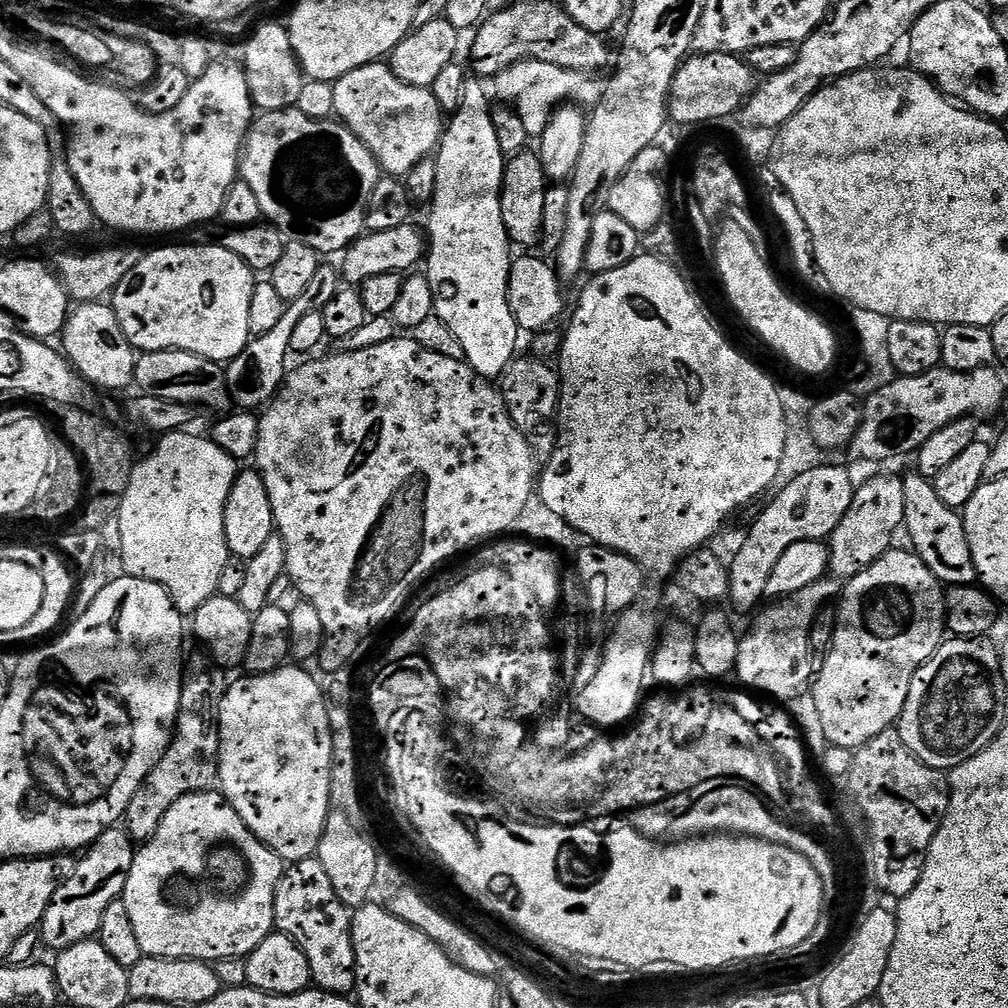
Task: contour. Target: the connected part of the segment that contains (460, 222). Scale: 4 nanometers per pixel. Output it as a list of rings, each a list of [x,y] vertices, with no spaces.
[[[480,78],[465,79],[462,102],[458,110],[451,113],[434,153],[438,186],[430,201],[432,213],[428,216],[428,228],[426,227],[426,275],[436,299],[434,315],[446,322],[446,326],[450,326],[454,338],[458,338],[458,343],[462,346],[464,360],[475,370],[476,375],[492,382],[504,373],[511,360],[517,359],[516,343],[522,339],[522,333],[516,325],[508,301],[508,279],[514,248],[502,222],[500,201],[506,159],[502,146],[498,146],[498,134],[494,131],[492,117],[494,104],[493,101],[488,101],[484,84],[485,81]]]

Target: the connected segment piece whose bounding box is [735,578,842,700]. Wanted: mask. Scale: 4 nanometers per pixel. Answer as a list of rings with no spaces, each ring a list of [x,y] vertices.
[[[825,578],[814,582],[814,586],[806,586],[806,590],[798,590],[786,600],[773,603],[768,606],[772,608],[766,609],[764,613],[761,611],[751,621],[752,629],[745,636],[743,633],[739,637],[740,649],[735,675],[740,676],[741,682],[745,684],[741,685],[757,693],[765,692],[768,696],[777,696],[780,700],[792,700],[803,692],[805,695],[814,676],[812,644],[808,641],[812,636],[812,623],[815,622],[820,607],[831,596],[839,597],[841,592],[842,584],[839,579]]]

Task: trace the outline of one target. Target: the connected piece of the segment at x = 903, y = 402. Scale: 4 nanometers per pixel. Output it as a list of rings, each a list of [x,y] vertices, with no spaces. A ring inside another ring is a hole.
[[[937,366],[917,376],[897,375],[888,385],[863,401],[864,413],[852,439],[850,452],[860,460],[888,460],[891,456],[904,456],[907,452],[915,454],[926,438],[934,438],[934,434],[938,434],[942,426],[950,426],[952,420],[994,415],[1004,404],[1004,380],[999,374],[995,367],[951,372],[946,367]]]

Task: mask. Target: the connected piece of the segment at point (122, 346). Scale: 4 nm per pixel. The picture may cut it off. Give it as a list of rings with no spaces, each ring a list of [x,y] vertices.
[[[77,303],[69,311],[68,321],[64,323],[63,340],[63,355],[67,356],[68,363],[93,389],[105,388],[108,392],[120,392],[127,384],[131,385],[135,381],[138,352],[126,338],[126,334],[122,334],[122,326],[111,303]]]

